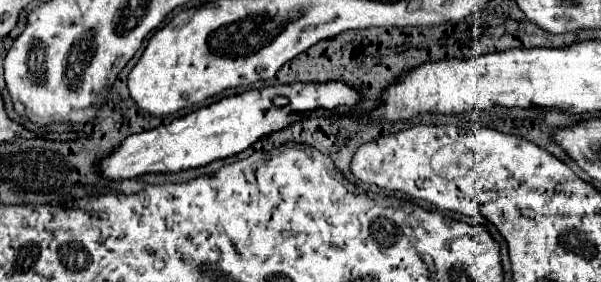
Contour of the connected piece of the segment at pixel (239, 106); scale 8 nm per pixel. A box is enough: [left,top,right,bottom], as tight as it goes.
[100,83,360,181]

